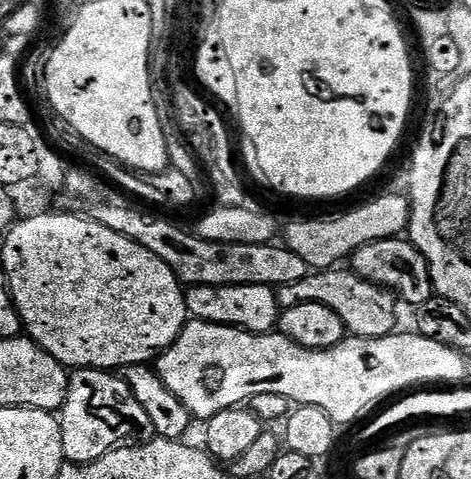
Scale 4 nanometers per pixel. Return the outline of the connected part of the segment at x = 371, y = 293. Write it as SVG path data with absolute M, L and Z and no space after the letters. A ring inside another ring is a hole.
M331 268L311 272L304 280L300 280L296 284L277 287L276 293L279 307L282 308L296 304L324 304L328 308L332 308L332 312L336 312L336 316L340 316L340 320L344 320L347 335L355 338L383 338L395 333L397 327L394 325L398 322L399 299L385 286L378 286L375 282L363 282L350 268Z

